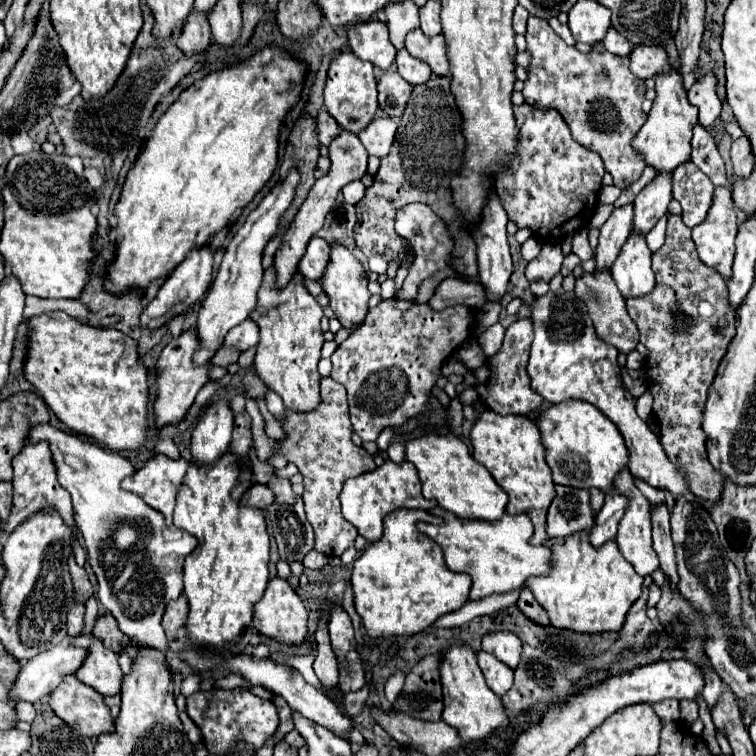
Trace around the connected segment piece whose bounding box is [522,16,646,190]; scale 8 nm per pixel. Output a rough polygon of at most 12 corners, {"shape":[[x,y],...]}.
{"shape":[[528,18],[526,104],[558,110],[626,190],[644,80],[602,42],[566,46]]}

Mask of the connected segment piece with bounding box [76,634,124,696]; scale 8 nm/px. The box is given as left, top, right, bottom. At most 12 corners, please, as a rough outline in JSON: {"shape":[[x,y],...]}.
{"shape":[[92,634],[76,678],[102,696],[120,692],[118,654]]}

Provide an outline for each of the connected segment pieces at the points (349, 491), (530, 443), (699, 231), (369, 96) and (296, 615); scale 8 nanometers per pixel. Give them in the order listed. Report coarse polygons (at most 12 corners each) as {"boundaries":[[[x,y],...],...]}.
{"boundaries":[[[386,460],[350,478],[342,516],[368,542],[398,508],[430,510],[414,464]],[[484,410],[474,460],[528,514],[530,544],[548,540],[554,482],[538,426]],[[732,188],[714,190],[712,208],[692,228],[698,258],[732,276],[738,232]],[[342,52],[324,106],[348,132],[374,118],[374,66]],[[272,578],[252,626],[282,644],[308,640],[308,612],[290,582]]]}

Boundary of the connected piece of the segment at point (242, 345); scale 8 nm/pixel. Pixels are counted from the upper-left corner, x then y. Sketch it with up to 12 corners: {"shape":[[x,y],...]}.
{"shape":[[250,318],[232,328],[224,346],[246,352],[258,344],[258,326]]}

